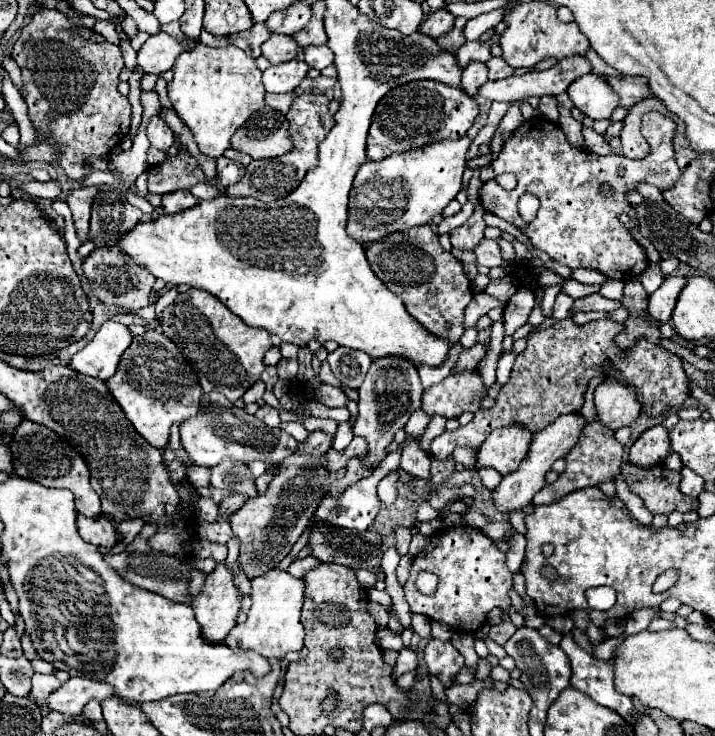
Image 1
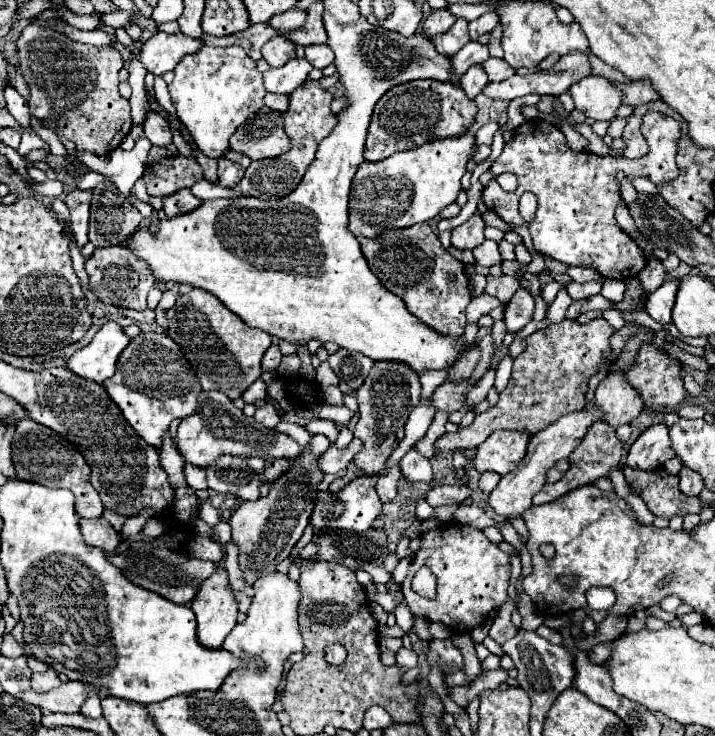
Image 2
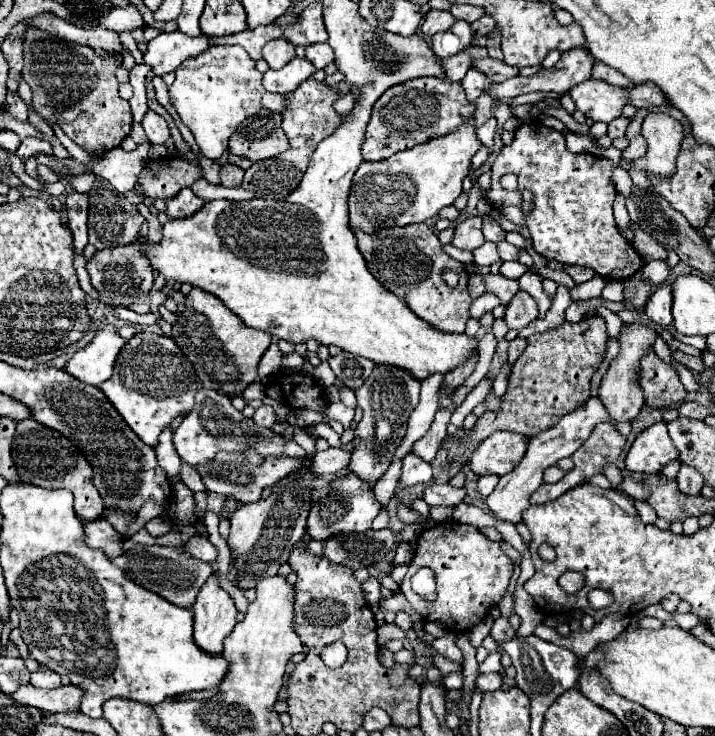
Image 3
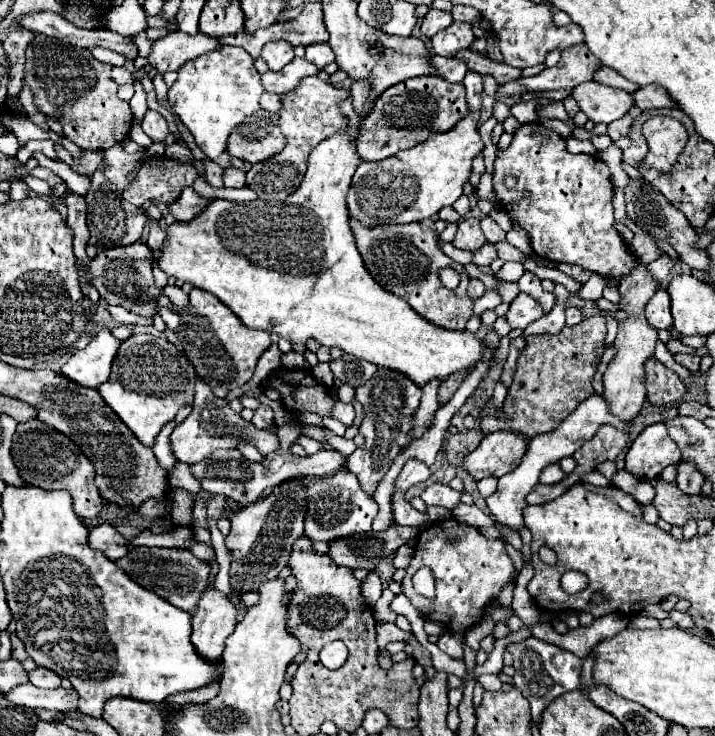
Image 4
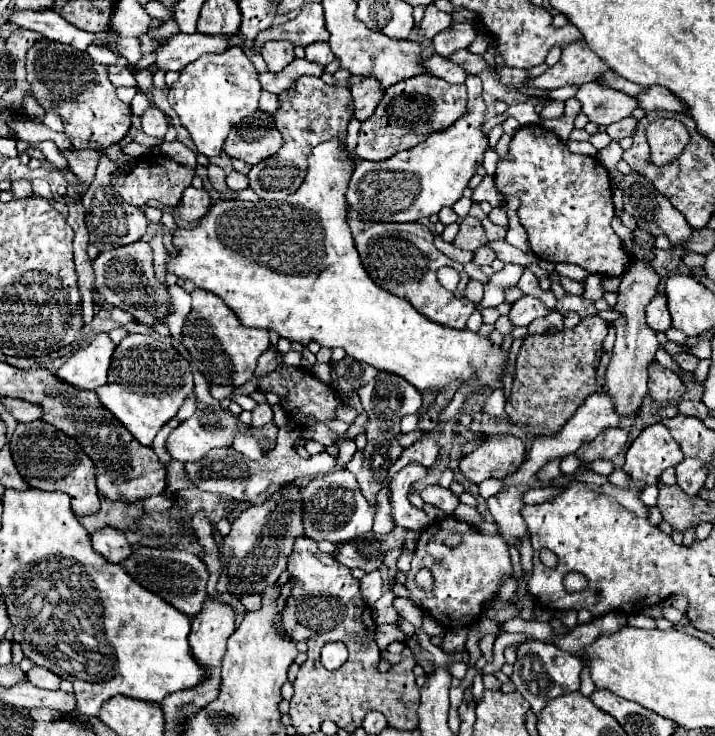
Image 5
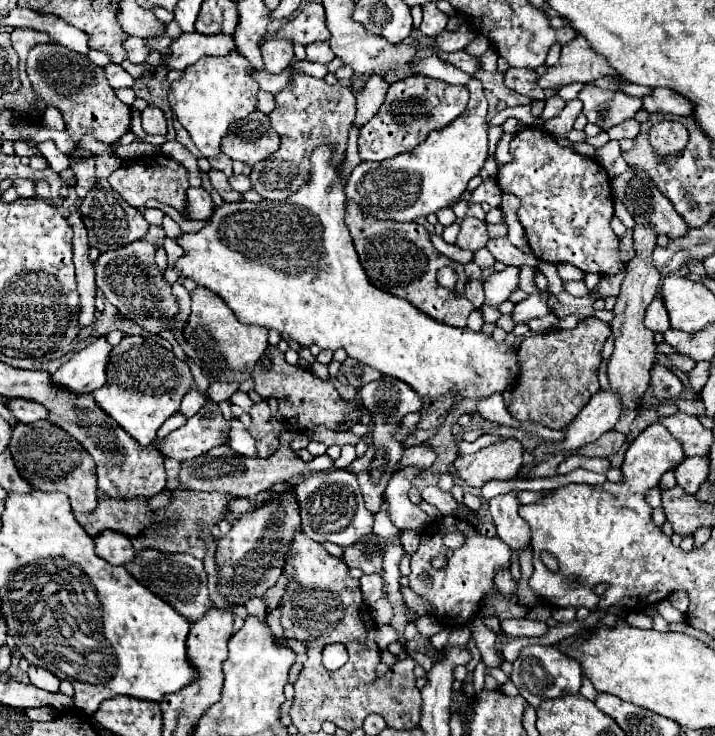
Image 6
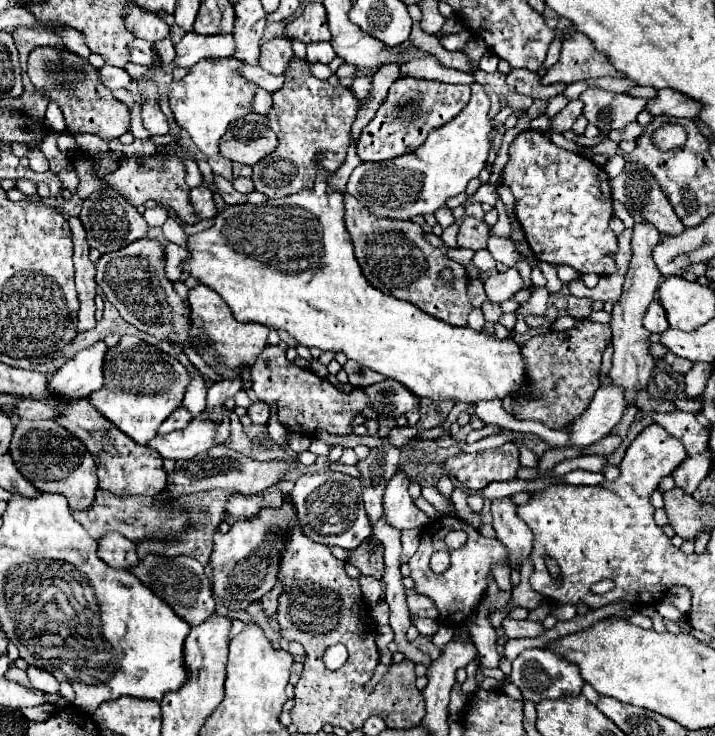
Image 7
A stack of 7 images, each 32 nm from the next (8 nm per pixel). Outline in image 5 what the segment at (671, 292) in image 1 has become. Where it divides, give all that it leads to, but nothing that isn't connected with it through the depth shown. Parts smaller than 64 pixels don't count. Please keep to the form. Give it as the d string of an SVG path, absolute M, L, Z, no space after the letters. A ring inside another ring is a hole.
M656 294L646 308L646 324L656 332L666 332L670 328L670 322L672 318L670 318L666 300L662 294Z

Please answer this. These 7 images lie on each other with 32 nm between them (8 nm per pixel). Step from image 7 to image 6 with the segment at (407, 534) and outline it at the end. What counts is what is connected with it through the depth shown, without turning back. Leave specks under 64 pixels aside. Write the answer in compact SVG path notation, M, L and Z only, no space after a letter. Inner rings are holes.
M404 530L401 537L401 544L405 554L412 555L416 552L420 543L421 534L414 530Z

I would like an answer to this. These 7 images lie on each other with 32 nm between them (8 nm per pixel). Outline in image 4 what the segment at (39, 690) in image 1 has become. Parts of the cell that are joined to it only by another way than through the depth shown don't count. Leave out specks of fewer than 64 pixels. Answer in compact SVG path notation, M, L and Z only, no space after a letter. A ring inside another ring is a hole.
M36 668L28 672L28 678L38 688L58 688L60 686L60 676L48 668Z

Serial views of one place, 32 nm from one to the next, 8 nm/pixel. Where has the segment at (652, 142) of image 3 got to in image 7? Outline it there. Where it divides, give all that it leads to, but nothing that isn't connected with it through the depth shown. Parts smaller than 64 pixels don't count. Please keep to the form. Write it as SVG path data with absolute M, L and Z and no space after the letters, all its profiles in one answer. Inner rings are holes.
M666 124L664 128L660 128L654 134L654 144L660 150L672 150L672 148L680 148L686 140L686 132L680 124Z

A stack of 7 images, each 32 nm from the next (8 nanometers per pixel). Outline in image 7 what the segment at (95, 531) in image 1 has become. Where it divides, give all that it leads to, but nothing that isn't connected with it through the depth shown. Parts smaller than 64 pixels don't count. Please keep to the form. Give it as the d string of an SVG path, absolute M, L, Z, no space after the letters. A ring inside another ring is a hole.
M108 532L108 536L104 540L100 540L98 556L108 566L118 568L118 570L130 570L140 562L140 558L136 554L136 544L132 544L124 536L112 534L112 532Z

